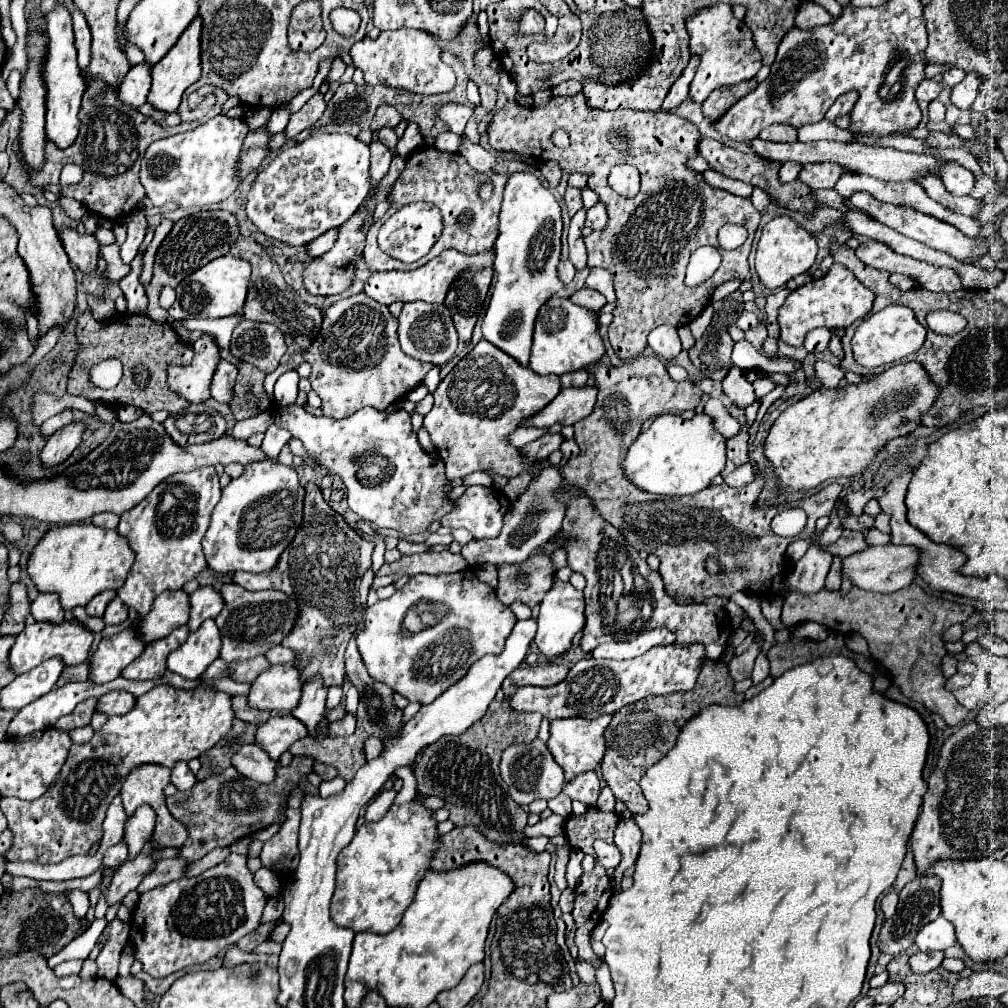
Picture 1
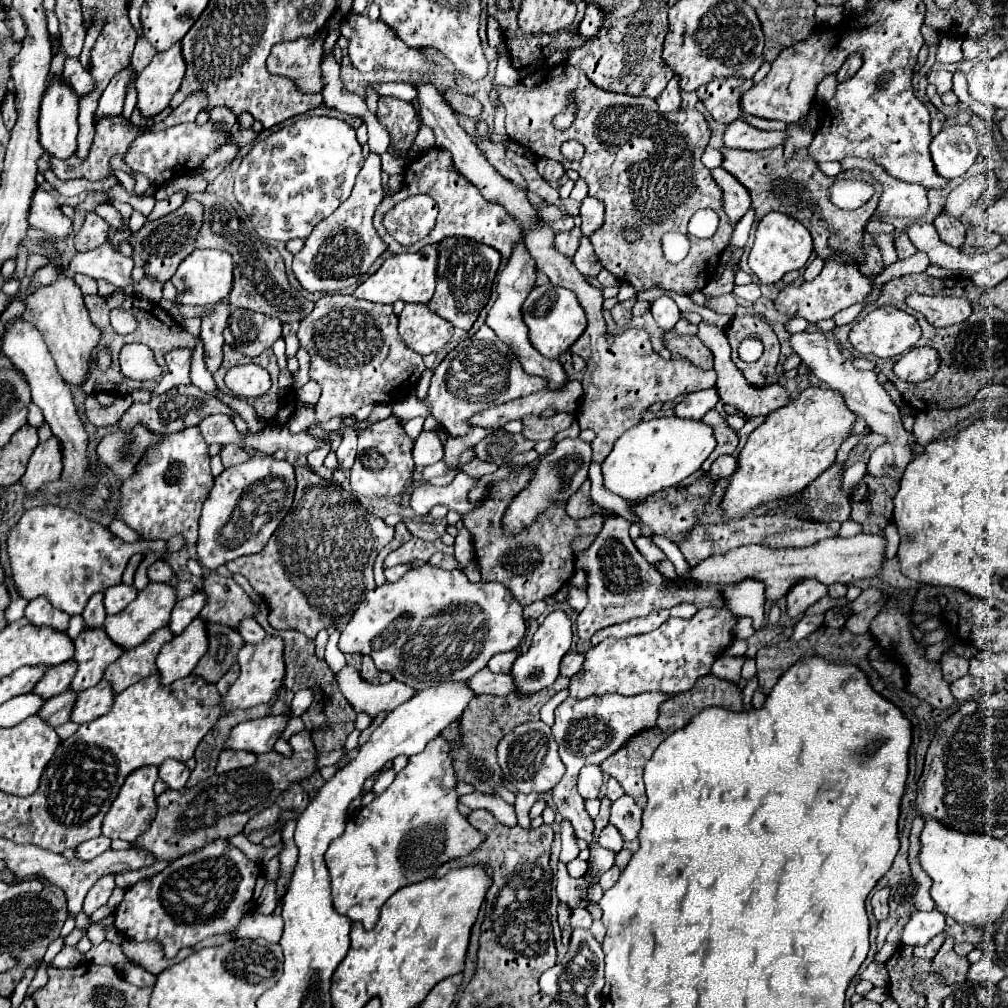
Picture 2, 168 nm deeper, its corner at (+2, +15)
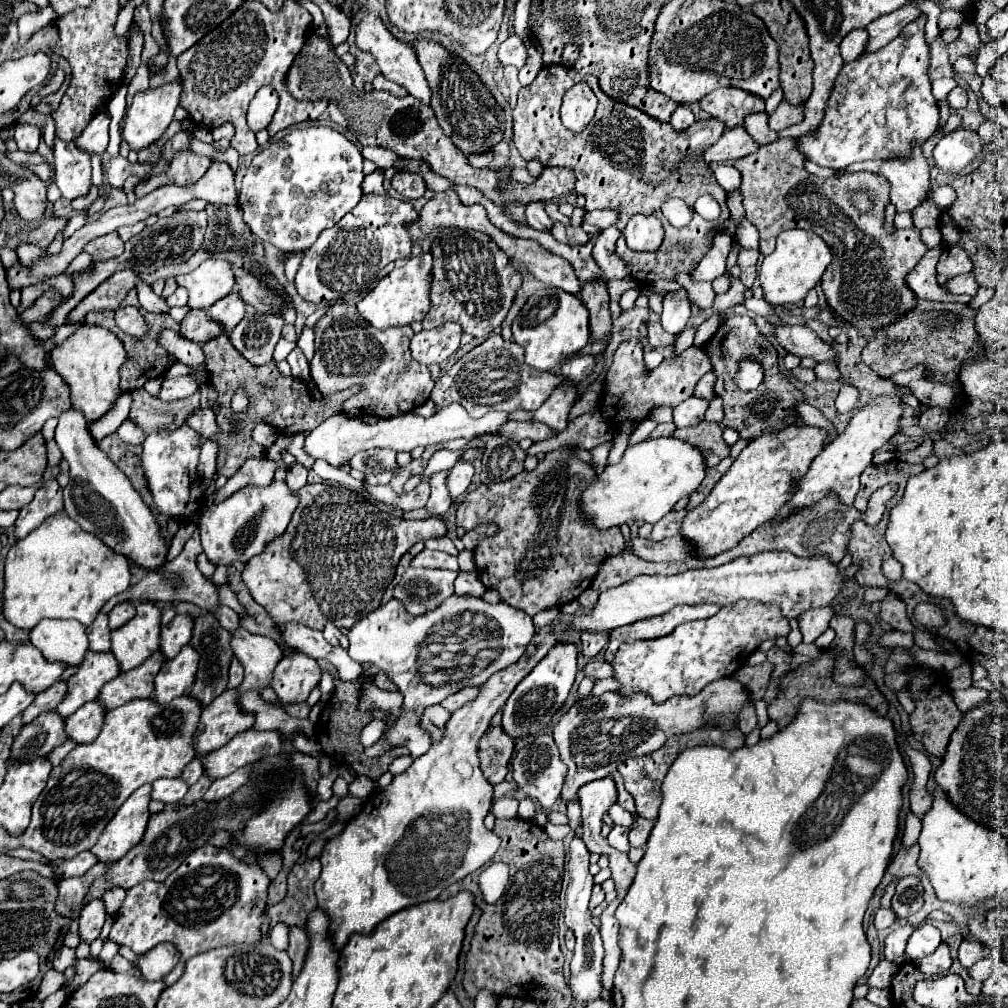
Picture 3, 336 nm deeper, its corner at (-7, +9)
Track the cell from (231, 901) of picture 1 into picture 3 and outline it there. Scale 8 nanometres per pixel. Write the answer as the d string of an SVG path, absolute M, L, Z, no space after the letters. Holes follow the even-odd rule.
M204 845L192 851L164 883L144 881L128 889L108 939L118 945L128 945L136 955L148 953L158 943L172 943L180 951L180 961L162 979L166 985L172 985L180 979L184 963L196 953L260 941L268 885L270 879L260 869L254 855L238 861L228 847L216 849Z

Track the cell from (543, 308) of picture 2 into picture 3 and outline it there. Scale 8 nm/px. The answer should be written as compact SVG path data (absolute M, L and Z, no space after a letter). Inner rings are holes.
M540 289L528 297L522 311L512 321L512 337L518 345L524 347L526 363L538 371L556 369L566 357L578 353L588 341L588 313L580 303L580 297L556 291L556 289Z

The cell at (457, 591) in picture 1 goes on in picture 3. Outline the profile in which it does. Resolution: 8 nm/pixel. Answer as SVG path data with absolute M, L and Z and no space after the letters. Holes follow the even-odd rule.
M458 595L448 597L442 607L420 617L408 615L404 607L392 599L360 619L348 631L350 657L360 665L376 665L386 671L388 679L392 679L404 695L402 713L396 723L364 753L368 757L380 757L394 747L408 747L414 759L424 755L432 745L430 733L420 727L424 709L464 687L480 687L496 671L516 663L524 655L534 633L532 617L524 615L524 611L514 609L508 603L490 605L482 599Z

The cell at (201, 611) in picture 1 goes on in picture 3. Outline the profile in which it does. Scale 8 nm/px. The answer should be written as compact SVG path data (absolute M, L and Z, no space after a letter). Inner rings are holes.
M176 615L162 631L160 631L160 653L166 659L172 659L184 645L188 645L188 635L192 635L192 617Z

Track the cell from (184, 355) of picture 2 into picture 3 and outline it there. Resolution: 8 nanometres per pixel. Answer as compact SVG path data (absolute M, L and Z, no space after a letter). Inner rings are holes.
M182 375L182 377L174 377L174 379L164 379L158 399L160 401L176 401L176 399L184 399L190 397L194 391L198 389L196 381L192 375Z

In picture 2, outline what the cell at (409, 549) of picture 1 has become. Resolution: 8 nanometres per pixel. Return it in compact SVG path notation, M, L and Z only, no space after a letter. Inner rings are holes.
M407 519L405 525L407 525L411 535L415 535L419 539L429 539L429 541L439 539L447 527L443 523L427 523L427 521L411 521L411 519Z

